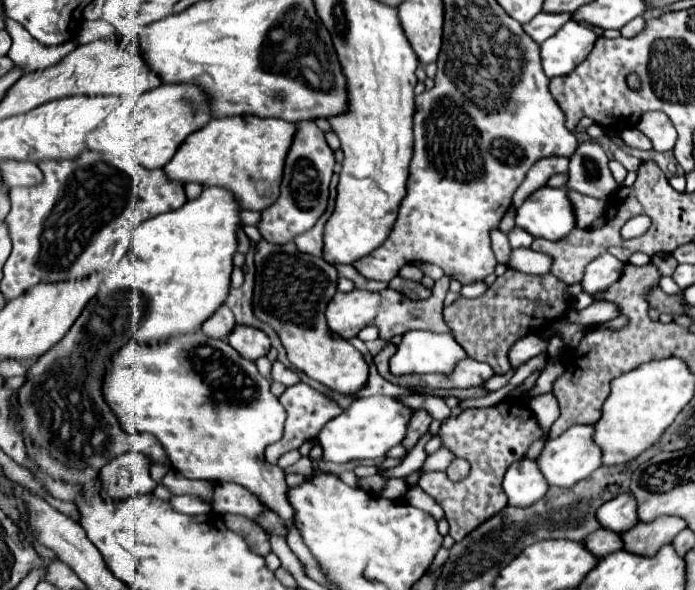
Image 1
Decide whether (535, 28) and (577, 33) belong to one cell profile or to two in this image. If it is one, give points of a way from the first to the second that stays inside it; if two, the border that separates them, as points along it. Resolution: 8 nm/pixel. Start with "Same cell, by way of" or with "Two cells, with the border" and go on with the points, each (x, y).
Two cells, with the border (540, 44), (549, 37), (556, 35), (557, 31), (560, 31), (561, 27), (565, 26), (565, 23), (572, 20)

